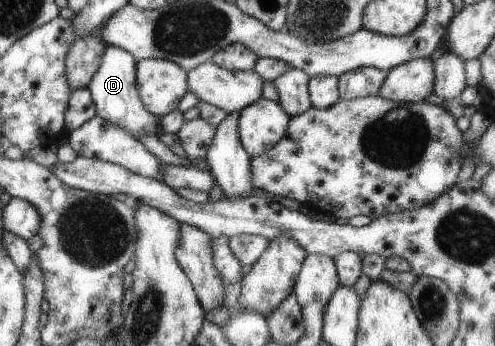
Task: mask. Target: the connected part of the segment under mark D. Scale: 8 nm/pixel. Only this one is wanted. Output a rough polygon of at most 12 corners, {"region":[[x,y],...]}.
{"region":[[107,46],[87,89],[96,116],[138,138],[162,134],[135,87],[136,61]]}

